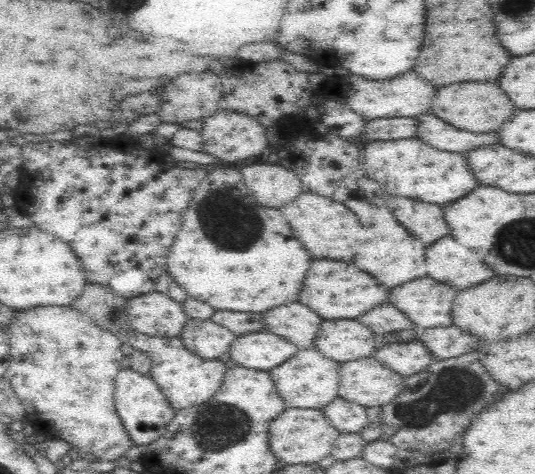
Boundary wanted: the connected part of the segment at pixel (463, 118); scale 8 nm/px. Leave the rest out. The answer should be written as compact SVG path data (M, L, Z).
M456 83L456 85L440 87L430 107L436 117L448 121L456 129L470 131L470 133L496 131L514 113L512 101L506 97L502 89L498 89L498 85L492 85L492 83Z

